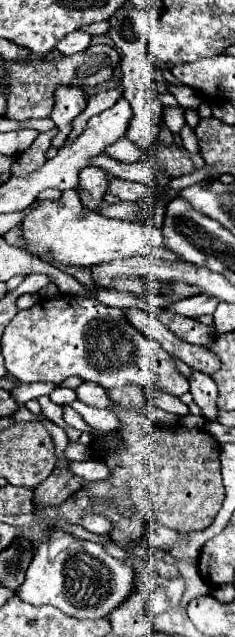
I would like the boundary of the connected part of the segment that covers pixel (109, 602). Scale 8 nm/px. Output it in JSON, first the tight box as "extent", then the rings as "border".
{"extent":[18,529,134,619],"border":[[[62,529],[50,531],[46,541],[36,543],[26,581],[18,587],[20,599],[32,605],[52,605],[78,619],[100,619],[120,605],[134,587],[134,571],[110,557],[102,545],[78,539]]]}

